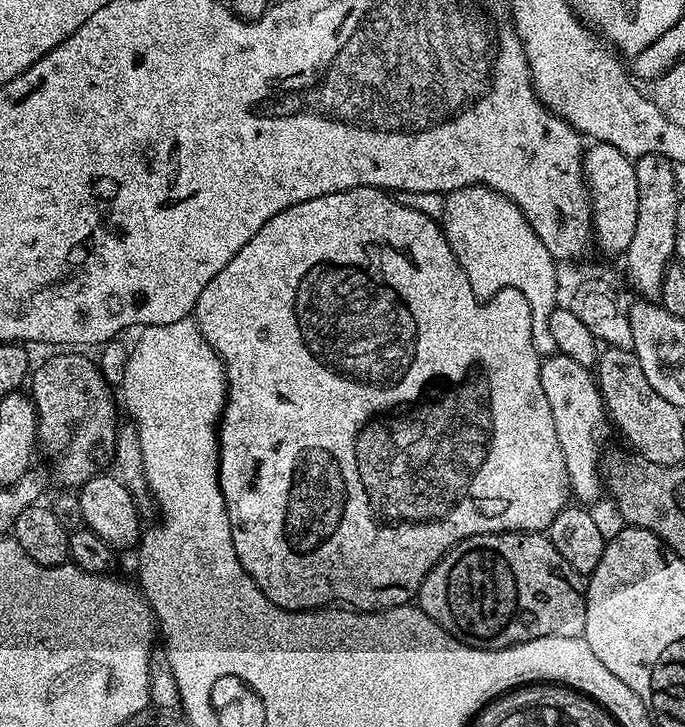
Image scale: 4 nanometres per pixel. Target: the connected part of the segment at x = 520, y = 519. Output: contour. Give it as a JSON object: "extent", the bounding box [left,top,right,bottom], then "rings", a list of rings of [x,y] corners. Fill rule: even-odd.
{"extent":[194,188,570,612],"rings":[[[351,188],[334,194],[326,194],[322,198],[310,198],[306,202],[298,202],[270,218],[258,234],[214,278],[210,278],[206,290],[198,294],[194,319],[198,330],[202,330],[202,338],[210,342],[210,346],[224,364],[226,381],[226,399],[222,419],[218,425],[220,437],[220,489],[226,502],[226,510],[230,518],[230,534],[232,545],[238,554],[238,562],[250,574],[252,583],[260,587],[260,592],[270,602],[280,608],[289,608],[292,612],[303,612],[321,606],[347,606],[357,612],[382,612],[385,608],[396,608],[417,599],[426,574],[445,556],[460,540],[478,534],[491,532],[539,532],[543,533],[554,522],[554,518],[570,504],[570,489],[566,462],[562,458],[562,446],[558,446],[558,433],[554,430],[554,414],[550,414],[550,402],[546,402],[546,394],[542,394],[542,378],[540,377],[541,357],[534,350],[532,341],[532,311],[530,302],[518,290],[503,288],[498,290],[486,301],[480,301],[470,290],[470,278],[462,270],[458,258],[454,258],[454,250],[450,250],[448,239],[444,237],[443,227],[436,224],[424,212],[411,208],[408,204],[399,204],[395,195],[382,188]]]}

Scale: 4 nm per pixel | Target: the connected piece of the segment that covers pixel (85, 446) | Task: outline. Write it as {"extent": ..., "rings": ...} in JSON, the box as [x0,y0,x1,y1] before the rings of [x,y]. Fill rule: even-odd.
{"extent":[28,352,118,488],"rings":[[[63,352],[33,369],[28,388],[36,408],[39,445],[57,457],[54,470],[60,485],[79,488],[97,473],[98,448],[115,443],[118,421],[110,386],[99,368],[82,354]]]}

